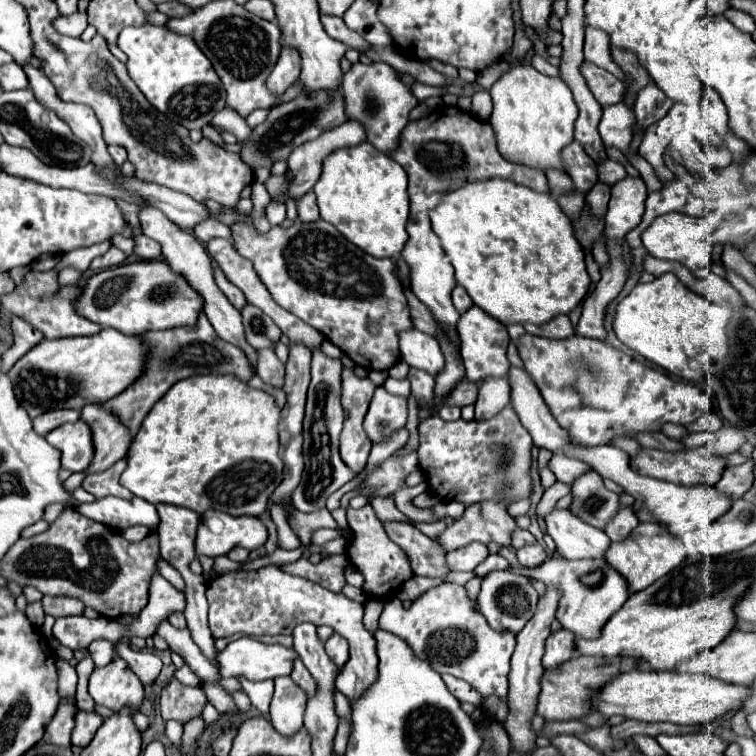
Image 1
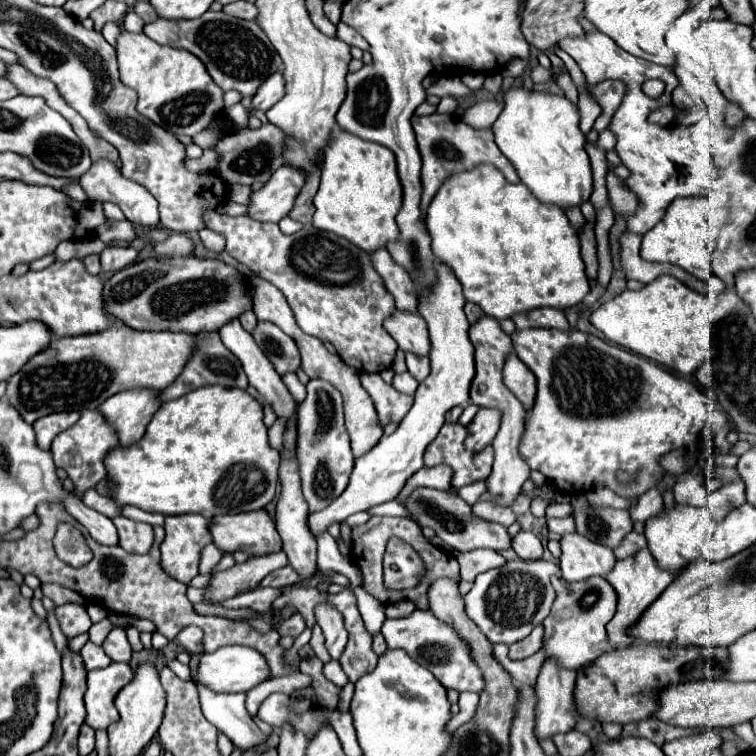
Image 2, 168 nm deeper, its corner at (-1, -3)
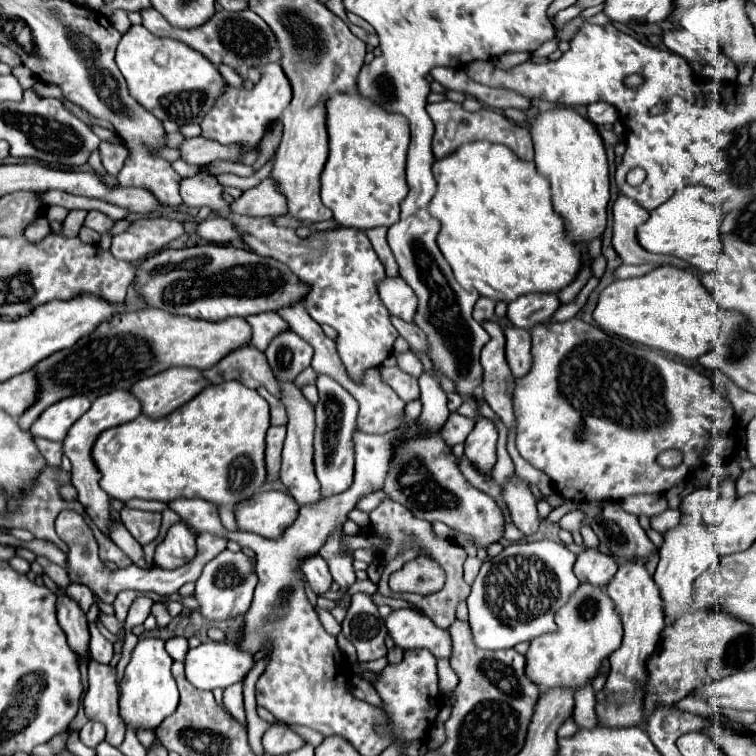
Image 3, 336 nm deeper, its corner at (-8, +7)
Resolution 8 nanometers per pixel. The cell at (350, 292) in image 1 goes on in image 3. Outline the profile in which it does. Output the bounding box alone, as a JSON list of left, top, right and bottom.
[181,172,399,378]

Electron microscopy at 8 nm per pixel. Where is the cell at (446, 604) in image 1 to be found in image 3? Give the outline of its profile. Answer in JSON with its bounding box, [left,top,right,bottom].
[385,608,453,660]

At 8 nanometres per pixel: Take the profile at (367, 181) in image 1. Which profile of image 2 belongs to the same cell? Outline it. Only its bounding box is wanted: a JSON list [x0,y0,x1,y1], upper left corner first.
[314,128,402,252]

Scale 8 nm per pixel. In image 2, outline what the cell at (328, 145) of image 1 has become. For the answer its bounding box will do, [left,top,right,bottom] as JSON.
[248,166,304,222]

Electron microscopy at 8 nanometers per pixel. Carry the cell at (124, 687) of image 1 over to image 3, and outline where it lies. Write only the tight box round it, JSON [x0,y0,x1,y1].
[83,662,125,746]

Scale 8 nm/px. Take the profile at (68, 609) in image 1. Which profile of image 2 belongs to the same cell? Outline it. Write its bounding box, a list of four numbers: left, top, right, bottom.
[40,584,84,606]

